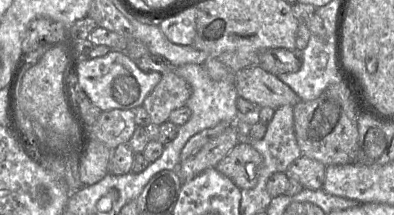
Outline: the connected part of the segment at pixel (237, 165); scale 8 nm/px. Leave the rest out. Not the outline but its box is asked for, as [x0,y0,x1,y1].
[216,142,263,189]

